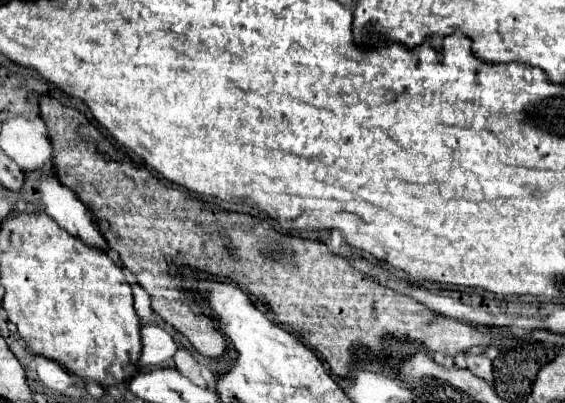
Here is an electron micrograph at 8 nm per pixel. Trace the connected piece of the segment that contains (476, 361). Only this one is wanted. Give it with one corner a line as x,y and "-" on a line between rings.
469,352
467,354
467,368
475,376
479,376
479,378
487,380
489,384
493,384
493,366
491,366
491,360
487,356
483,356
481,352

